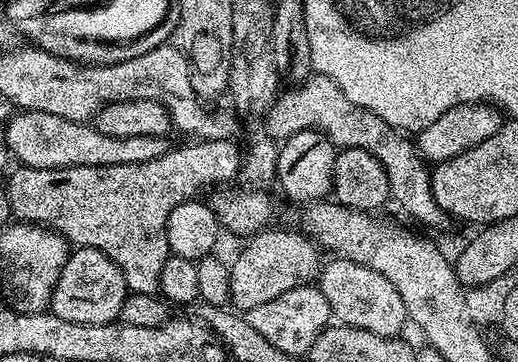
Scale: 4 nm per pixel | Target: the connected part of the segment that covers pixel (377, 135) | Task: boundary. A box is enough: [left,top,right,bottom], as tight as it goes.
[277,73,448,228]

